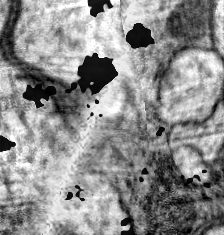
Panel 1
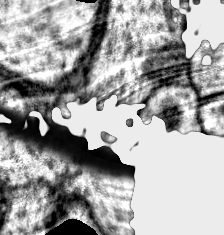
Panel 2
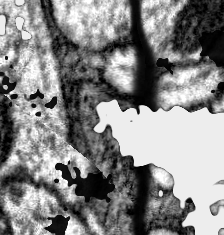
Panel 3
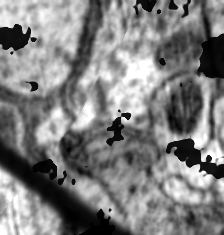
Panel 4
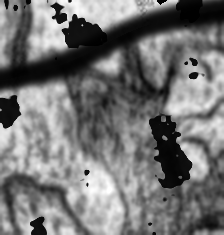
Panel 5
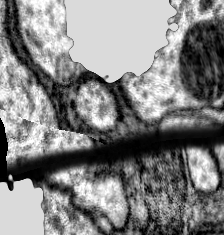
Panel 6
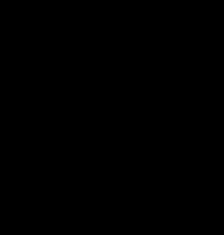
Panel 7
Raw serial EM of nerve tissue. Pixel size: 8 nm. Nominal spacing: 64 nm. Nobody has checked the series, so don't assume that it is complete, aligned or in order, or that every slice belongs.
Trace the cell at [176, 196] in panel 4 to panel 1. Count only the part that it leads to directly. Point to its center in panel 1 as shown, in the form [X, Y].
[193, 169]

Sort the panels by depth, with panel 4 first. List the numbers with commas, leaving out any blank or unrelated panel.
4, 2, 1, 5, 6, 3

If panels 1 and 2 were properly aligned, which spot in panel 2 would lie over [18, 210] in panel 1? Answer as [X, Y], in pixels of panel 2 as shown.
[35, 154]

